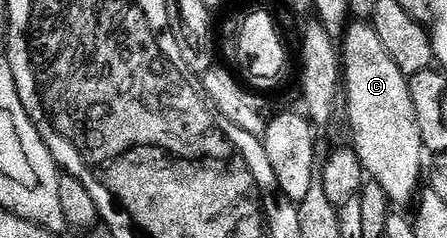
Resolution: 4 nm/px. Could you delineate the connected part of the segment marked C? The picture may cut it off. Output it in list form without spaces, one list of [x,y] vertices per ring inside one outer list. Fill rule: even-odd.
[[[372,27],[362,33],[346,32],[343,37],[343,89],[349,92],[349,129],[353,132],[351,148],[357,152],[361,167],[372,180],[381,184],[386,196],[416,198],[417,184],[422,184],[423,146],[415,123],[409,82],[383,51],[379,35]]]

